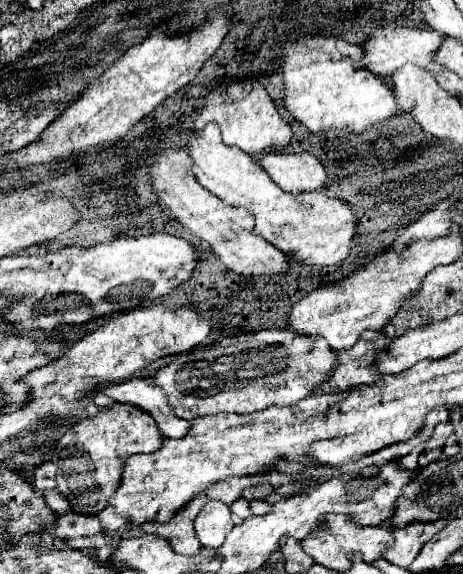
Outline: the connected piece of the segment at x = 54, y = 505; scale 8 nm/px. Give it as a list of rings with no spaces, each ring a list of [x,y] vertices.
[[[51,489],[51,491],[43,493],[43,497],[45,497],[47,505],[49,505],[53,511],[57,511],[57,513],[65,513],[65,511],[69,509],[69,503],[65,501],[65,497],[63,497],[57,489]]]

